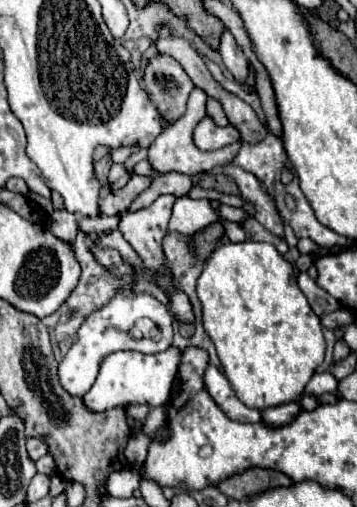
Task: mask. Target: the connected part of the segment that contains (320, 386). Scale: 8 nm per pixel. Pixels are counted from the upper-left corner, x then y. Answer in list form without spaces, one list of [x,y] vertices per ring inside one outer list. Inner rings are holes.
[[[315,373],[311,381],[305,385],[305,395],[323,395],[323,393],[333,393],[337,395],[337,379],[331,373]]]

